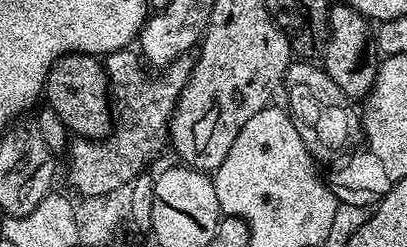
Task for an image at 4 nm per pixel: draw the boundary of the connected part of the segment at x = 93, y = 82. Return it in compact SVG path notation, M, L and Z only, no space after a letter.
M78 52L59 58L49 72L43 93L47 106L59 116L63 126L74 137L100 140L111 132L111 89L105 65L96 56L80 56Z

